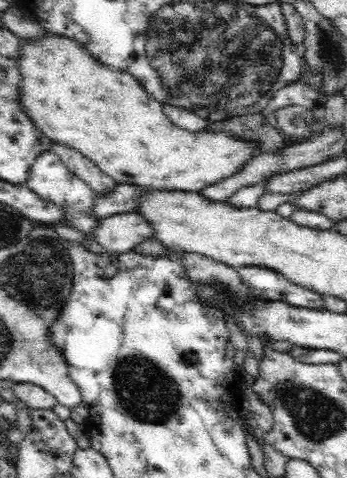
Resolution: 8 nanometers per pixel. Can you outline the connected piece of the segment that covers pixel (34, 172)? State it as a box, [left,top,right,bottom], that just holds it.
[26,151,99,238]

